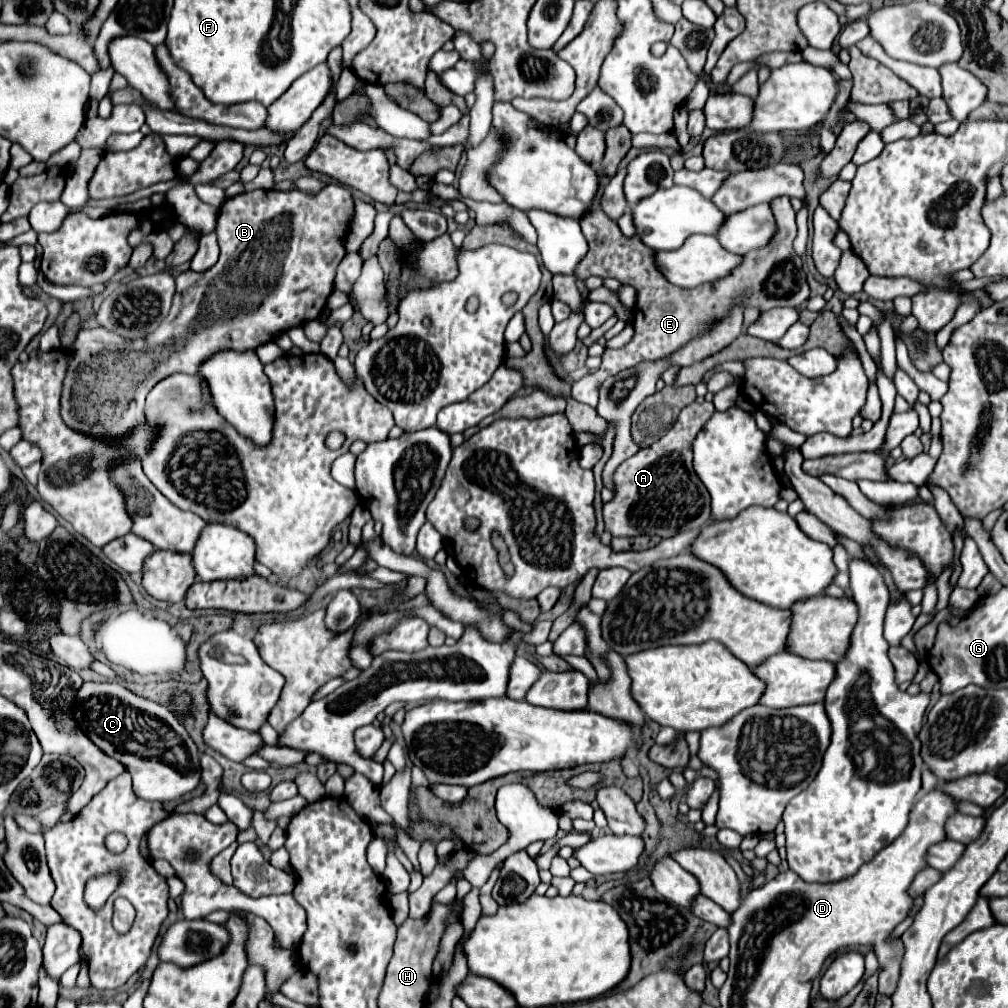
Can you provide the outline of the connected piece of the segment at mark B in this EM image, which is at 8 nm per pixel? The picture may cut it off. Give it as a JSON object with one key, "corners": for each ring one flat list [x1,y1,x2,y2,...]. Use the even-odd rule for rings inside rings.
{"corners":[[339,184,325,186,317,196,307,196,299,190,255,190,225,200,217,218,217,238,221,246,217,264,201,274,187,270,175,278,177,292,171,312,155,332,137,340,127,340,103,326,83,328,77,334,75,342,68,348,73,360,69,362,63,381,60,399,62,420,75,432,93,438,101,434,97,440,111,444,117,436,129,434,133,426,143,422,145,396,161,378,167,378,167,374,197,374,197,368,205,356,211,356,217,348,255,350,265,342,277,340,289,328,303,326,319,318,327,304,327,296,333,290,335,268,345,256,343,238,351,210,351,192],[183,294,189,294,189,306],[181,308,183,324,179,320]]}

